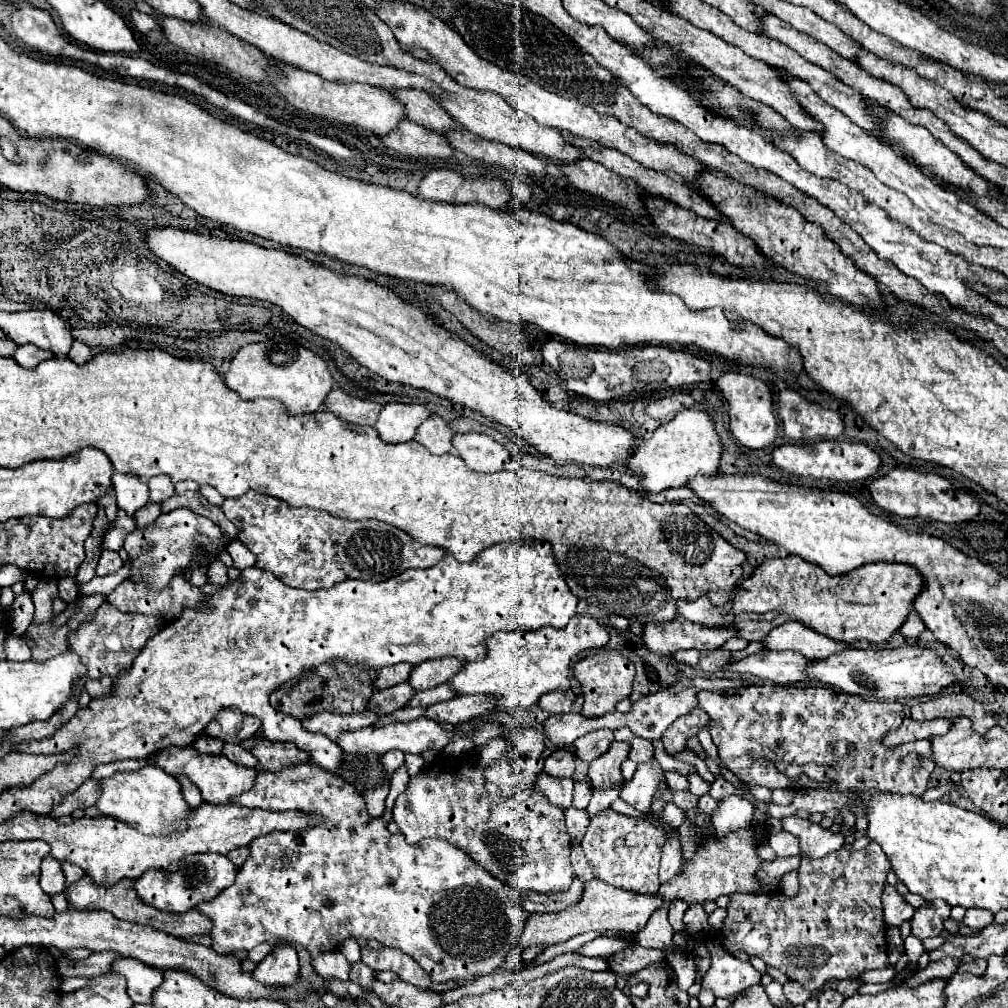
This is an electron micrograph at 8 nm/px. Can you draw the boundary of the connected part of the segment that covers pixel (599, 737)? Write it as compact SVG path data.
M597 729L597 731L591 731L575 741L575 755L581 761L591 763L599 755L603 755L611 743L613 743L613 731L611 729Z

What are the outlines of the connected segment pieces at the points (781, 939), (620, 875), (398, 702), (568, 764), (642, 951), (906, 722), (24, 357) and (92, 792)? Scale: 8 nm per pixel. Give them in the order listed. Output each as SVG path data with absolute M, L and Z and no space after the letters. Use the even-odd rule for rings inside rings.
M875 841L861 851L843 847L823 859L803 855L799 895L787 897L781 891L763 895L731 894L728 915L719 933L725 931L719 941L729 953L741 951L741 943L749 955L759 951L759 959L777 967L807 991L835 985L843 997L851 997L861 987L857 983L861 973L891 967L879 899L889 867L889 859Z
M605 809L599 815L591 817L587 833L581 841L581 847L589 859L589 865L595 869L597 877L617 889L629 889L639 893L657 893L659 891L659 859L665 843L665 831L653 827L645 819L625 817L613 809Z
M409 683L387 687L387 689L381 689L373 695L367 709L377 715L389 715L389 713L405 707L413 695L415 695L415 689Z
M555 751L545 761L545 773L551 777L573 777L575 771L575 755L571 751Z
M635 944L634 948L629 948L615 954L610 963L610 969L617 975L617 988L622 990L627 982L627 975L636 970L645 968L651 963L665 960L665 954L662 950L653 948L644 948Z
M909 717L903 719L901 729L887 733L885 745L887 747L897 747L905 741L915 741L915 739L931 739L935 735L943 735L951 729L953 721L949 719L935 719L935 721L913 721Z
M19 345L17 351L15 351L15 355L13 355L13 359L15 359L19 365L27 367L27 369L37 367L41 361L51 359L51 357L53 357L51 351L43 351L43 349L39 349L39 347L35 347L35 345Z
M87 779L79 789L75 789L71 795L67 795L51 813L51 817L63 817L63 815L71 815L71 811L75 809L87 809L91 805L97 803L99 799L99 781L97 779Z

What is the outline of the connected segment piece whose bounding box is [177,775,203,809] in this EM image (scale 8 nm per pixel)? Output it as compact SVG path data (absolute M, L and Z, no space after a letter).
M177 775L177 781L181 783L181 787L183 787L183 795L185 795L185 801L195 809L195 807L199 807L201 803L203 803L203 799L201 799L201 795L199 795L199 789L187 779L187 777L183 777L183 775Z

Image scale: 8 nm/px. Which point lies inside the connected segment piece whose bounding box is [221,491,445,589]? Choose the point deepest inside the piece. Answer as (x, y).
(306, 548)

